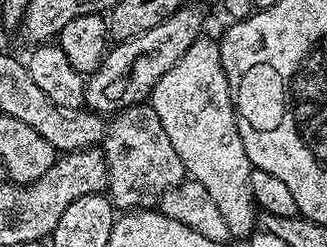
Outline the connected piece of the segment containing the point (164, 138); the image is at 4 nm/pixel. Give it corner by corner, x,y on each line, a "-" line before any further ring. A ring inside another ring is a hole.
150,105
124,107
122,111
110,120
106,138
101,144
101,150
107,160
107,191
109,198
119,209
151,209
162,199
163,194
172,191
185,178
185,170
181,158
173,149
173,141
162,128
161,119

